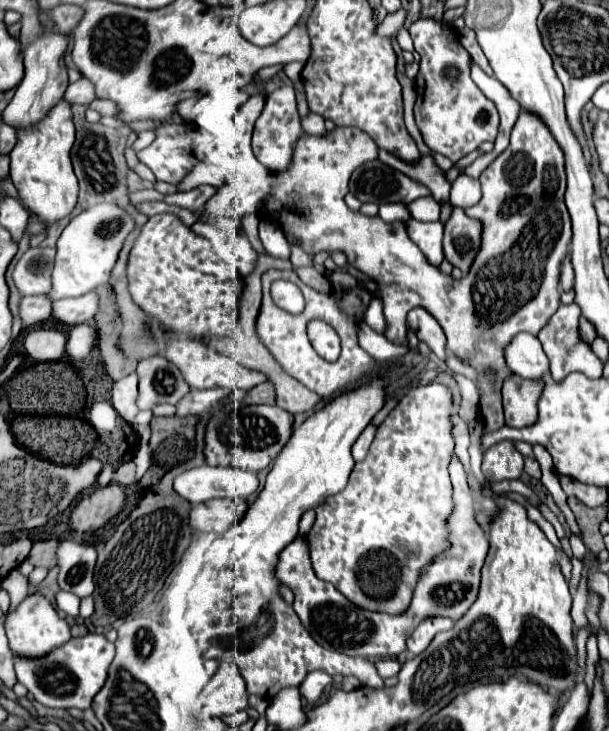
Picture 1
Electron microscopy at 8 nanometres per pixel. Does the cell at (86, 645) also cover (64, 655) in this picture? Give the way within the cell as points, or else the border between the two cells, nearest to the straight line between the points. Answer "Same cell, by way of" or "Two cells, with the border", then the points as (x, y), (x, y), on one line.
Same cell, by way of (77, 655)

